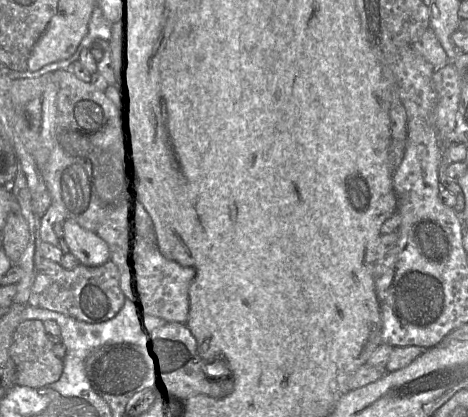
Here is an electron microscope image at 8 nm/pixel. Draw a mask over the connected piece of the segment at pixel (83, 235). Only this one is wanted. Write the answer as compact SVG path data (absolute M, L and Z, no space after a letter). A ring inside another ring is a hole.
M72 220L62 223L64 241L80 264L97 267L110 260L108 245L95 232L80 227Z

